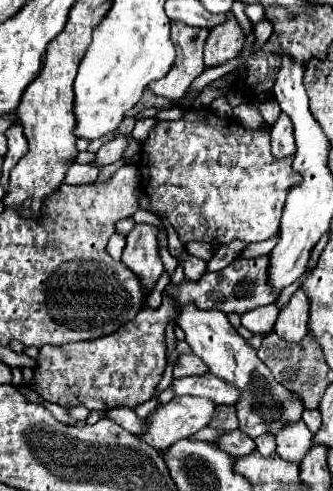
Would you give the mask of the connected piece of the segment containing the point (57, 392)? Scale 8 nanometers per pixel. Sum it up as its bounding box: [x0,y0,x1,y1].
[33,299,181,411]

